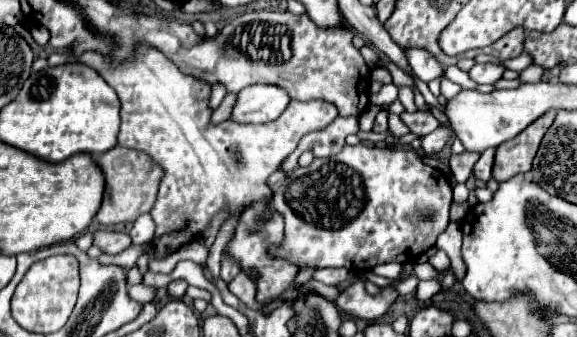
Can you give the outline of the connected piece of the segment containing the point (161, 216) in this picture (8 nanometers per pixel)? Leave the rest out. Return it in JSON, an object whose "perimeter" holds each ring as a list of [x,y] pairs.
{"perimeter":[[[142,45],[136,59],[128,59],[118,67],[112,65],[108,57],[94,51],[84,53],[78,61],[94,67],[120,99],[122,123],[118,145],[144,151],[164,169],[154,207],[150,209],[156,223],[156,235],[152,239],[154,249],[150,251],[150,257],[158,253],[158,259],[164,259],[190,239],[198,237],[212,215],[222,207],[230,207],[234,211],[238,205],[250,205],[240,219],[234,239],[226,245],[226,251],[240,261],[244,273],[258,269],[258,301],[272,299],[282,291],[292,289],[298,267],[268,255],[268,245],[276,245],[282,239],[282,217],[276,215],[258,233],[250,235],[248,229],[254,225],[252,221],[258,219],[264,205],[272,199],[272,191],[266,185],[268,175],[278,169],[284,157],[296,149],[298,141],[306,133],[326,127],[338,115],[336,107],[326,101],[290,101],[288,109],[270,123],[236,125],[234,121],[222,121],[212,125],[212,111],[208,109],[210,85],[180,73],[178,67],[158,49]]]}

